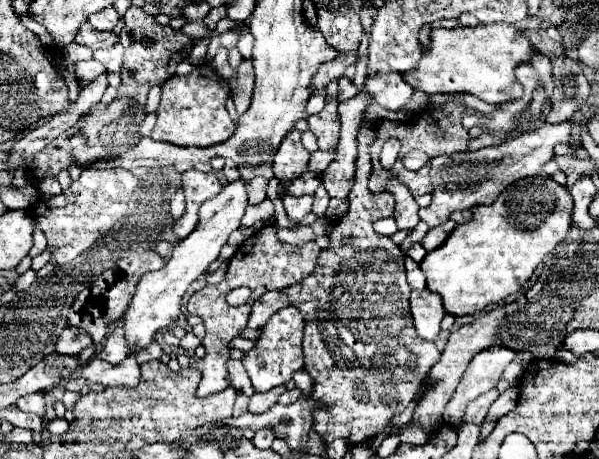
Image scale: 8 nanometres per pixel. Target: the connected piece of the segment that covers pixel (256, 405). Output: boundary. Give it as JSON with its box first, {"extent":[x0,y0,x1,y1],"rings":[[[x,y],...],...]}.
{"extent":[248,381,294,413],"rings":[[[294,381],[286,383],[284,387],[274,387],[272,391],[266,391],[266,393],[254,393],[254,395],[250,397],[248,411],[250,411],[250,413],[264,413],[264,411],[268,411],[268,407],[276,405],[276,403],[278,403],[278,397],[280,397],[284,391],[292,389],[292,387],[294,387]]]}

